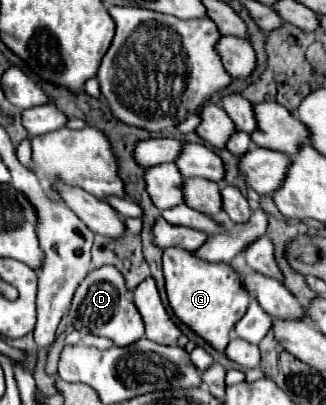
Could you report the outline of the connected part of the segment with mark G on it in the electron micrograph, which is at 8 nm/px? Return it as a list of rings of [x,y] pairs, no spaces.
[[[168,247],[164,249],[164,277],[168,301],[176,317],[204,337],[214,349],[224,351],[230,343],[232,327],[242,319],[250,303],[240,275],[228,263],[210,263],[186,249]]]

